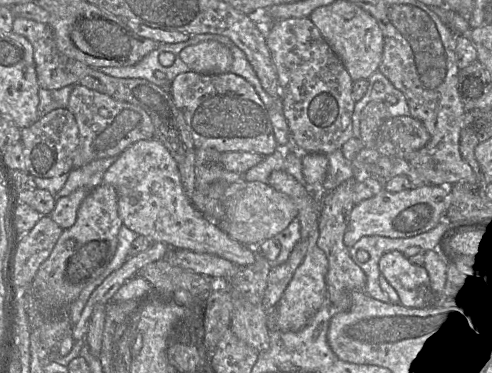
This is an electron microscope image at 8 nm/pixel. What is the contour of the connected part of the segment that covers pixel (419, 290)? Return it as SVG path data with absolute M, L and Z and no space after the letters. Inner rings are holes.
M392 251L381 257L379 268L397 291L401 305L409 308L434 306L432 285L425 267L412 264L402 252Z

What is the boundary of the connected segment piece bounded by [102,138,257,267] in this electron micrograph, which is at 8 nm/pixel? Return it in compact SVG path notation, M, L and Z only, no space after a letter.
M139 140L127 147L115 162L106 170L103 184L112 186L117 193L118 215L131 231L150 238L153 242L162 242L170 248L186 249L198 253L208 253L232 262L238 267L253 264L257 250L229 237L216 223L200 214L186 196L180 178L178 166L166 147L158 140Z

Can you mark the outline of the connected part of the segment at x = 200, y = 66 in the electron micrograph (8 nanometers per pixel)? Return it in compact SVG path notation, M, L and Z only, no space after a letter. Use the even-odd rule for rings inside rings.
M207 40L184 48L180 57L190 71L203 75L227 73L233 63L229 48L218 41Z

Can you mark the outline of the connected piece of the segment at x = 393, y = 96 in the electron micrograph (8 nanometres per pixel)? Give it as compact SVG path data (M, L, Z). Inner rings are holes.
M375 71L368 78L368 88L365 95L355 102L352 114L352 131L354 138L360 138L360 116L365 106L371 101L380 101L387 108L389 118L398 116L411 116L410 110L404 94L396 89L393 84L379 71ZM376 82L382 82L384 90L378 92L374 90Z

